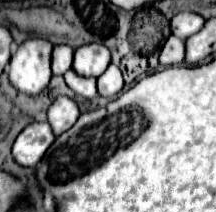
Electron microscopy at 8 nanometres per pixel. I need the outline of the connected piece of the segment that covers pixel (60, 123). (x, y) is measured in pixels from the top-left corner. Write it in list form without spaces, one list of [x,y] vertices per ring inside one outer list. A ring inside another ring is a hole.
[[[59,96],[47,110],[47,122],[51,124],[55,136],[61,136],[65,130],[69,130],[77,122],[77,118],[79,118],[79,108],[67,96]]]

